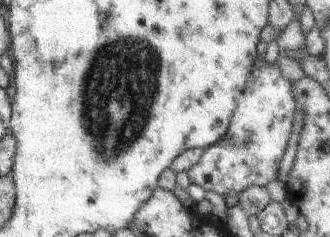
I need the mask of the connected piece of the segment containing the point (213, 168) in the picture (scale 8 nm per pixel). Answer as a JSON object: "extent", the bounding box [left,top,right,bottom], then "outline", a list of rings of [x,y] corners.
{"extent":[187,55,297,196],"outline":[[[257,55],[257,60],[253,62],[253,70],[249,72],[249,78],[245,80],[243,90],[236,95],[237,108],[233,112],[233,118],[225,138],[213,146],[204,148],[205,152],[197,164],[187,170],[189,182],[201,186],[205,192],[217,192],[219,196],[233,196],[249,186],[265,187],[278,180],[279,163],[285,154],[285,148],[287,148],[291,136],[297,104],[295,104],[295,96],[293,96],[292,82],[281,76],[277,63],[267,64],[263,58],[264,55]]]}

